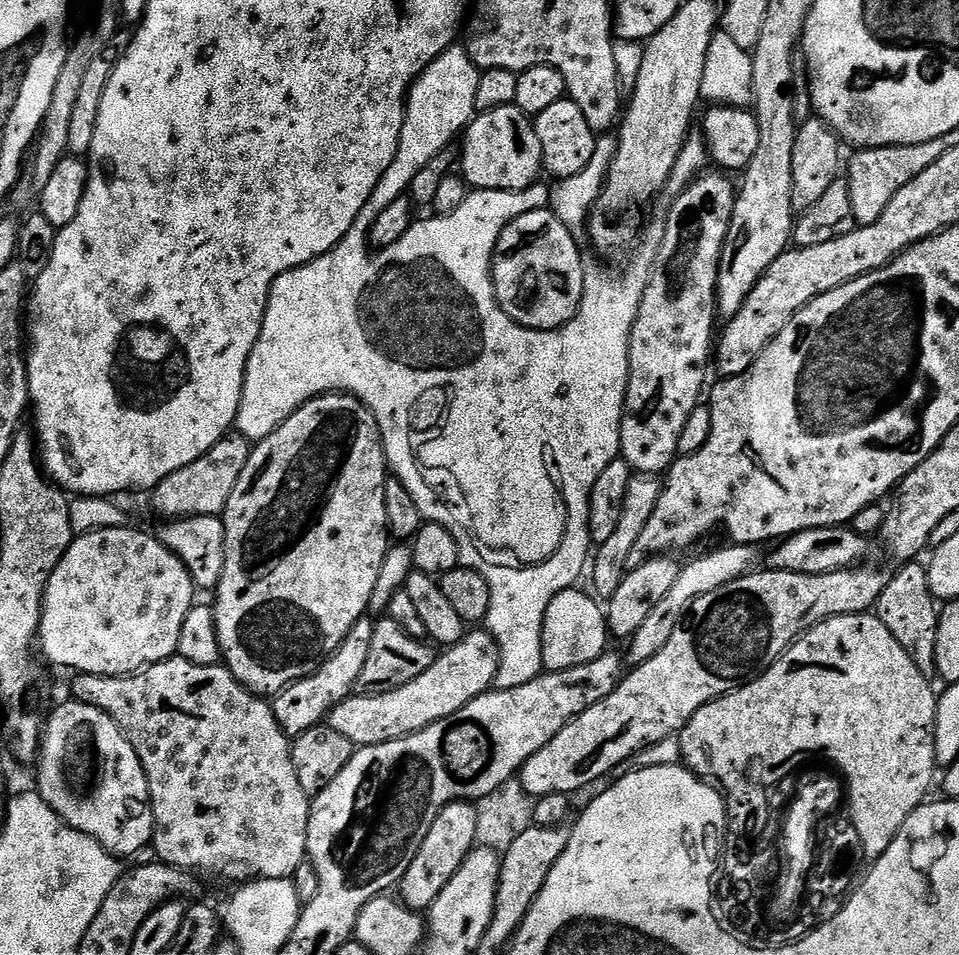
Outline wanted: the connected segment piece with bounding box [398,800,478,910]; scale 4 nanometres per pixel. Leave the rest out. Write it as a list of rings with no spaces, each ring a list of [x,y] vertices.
[[[453,800],[438,814],[434,826],[430,826],[430,834],[422,842],[414,862],[410,862],[410,870],[400,879],[398,885],[399,899],[413,910],[427,910],[446,890],[446,882],[458,874],[462,862],[476,844],[478,814],[475,803],[466,800]]]

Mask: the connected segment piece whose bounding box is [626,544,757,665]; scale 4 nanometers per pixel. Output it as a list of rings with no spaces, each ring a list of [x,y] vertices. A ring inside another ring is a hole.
[[[747,544],[727,547],[720,548],[717,552],[708,552],[705,556],[700,556],[697,560],[690,561],[688,565],[685,563],[681,567],[678,578],[674,578],[674,586],[670,586],[666,598],[662,598],[662,602],[658,602],[658,606],[650,610],[646,622],[642,622],[642,626],[638,626],[638,630],[630,638],[629,644],[632,645],[629,646],[628,652],[626,651],[626,656],[633,665],[654,658],[654,654],[658,654],[658,650],[662,650],[662,646],[670,642],[670,634],[674,634],[680,621],[685,619],[686,613],[691,609],[692,602],[699,596],[710,594],[710,590],[718,590],[718,586],[736,580],[740,576],[746,576],[757,567],[755,547]]]

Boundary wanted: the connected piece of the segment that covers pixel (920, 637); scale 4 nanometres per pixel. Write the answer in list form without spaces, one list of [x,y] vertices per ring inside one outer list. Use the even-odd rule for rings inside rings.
[[[904,562],[899,565],[896,573],[888,576],[888,585],[878,598],[874,615],[894,634],[898,646],[910,654],[910,659],[922,674],[929,678],[936,676],[936,659],[934,646],[938,642],[938,622],[940,613],[938,601],[930,590],[930,578],[927,567],[920,562]]]

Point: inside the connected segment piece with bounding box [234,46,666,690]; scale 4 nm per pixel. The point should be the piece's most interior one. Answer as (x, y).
(499, 432)

